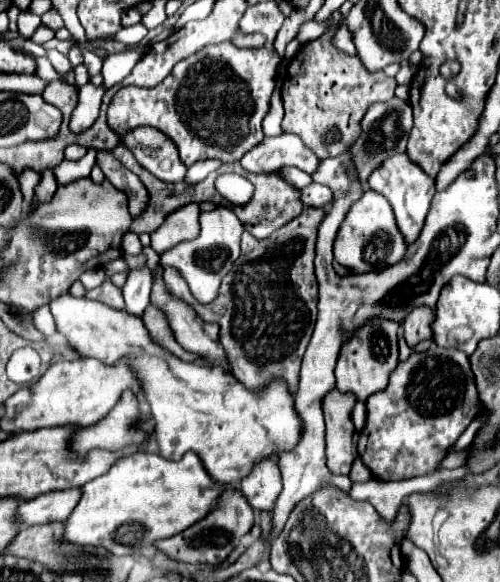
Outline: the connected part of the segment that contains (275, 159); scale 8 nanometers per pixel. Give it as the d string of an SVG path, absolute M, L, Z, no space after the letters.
M281 134L277 138L265 138L259 148L251 148L247 156L243 156L241 166L259 174L259 172L275 172L284 166L293 166L313 174L319 168L319 158L303 146L303 142L295 134Z

